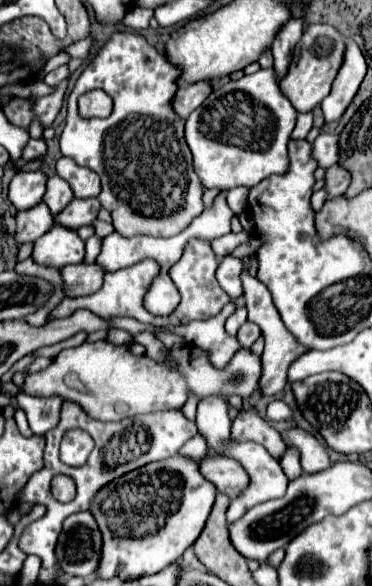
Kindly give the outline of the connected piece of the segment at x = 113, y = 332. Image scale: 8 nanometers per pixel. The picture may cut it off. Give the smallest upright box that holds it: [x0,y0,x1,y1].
[106,328,134,346]

